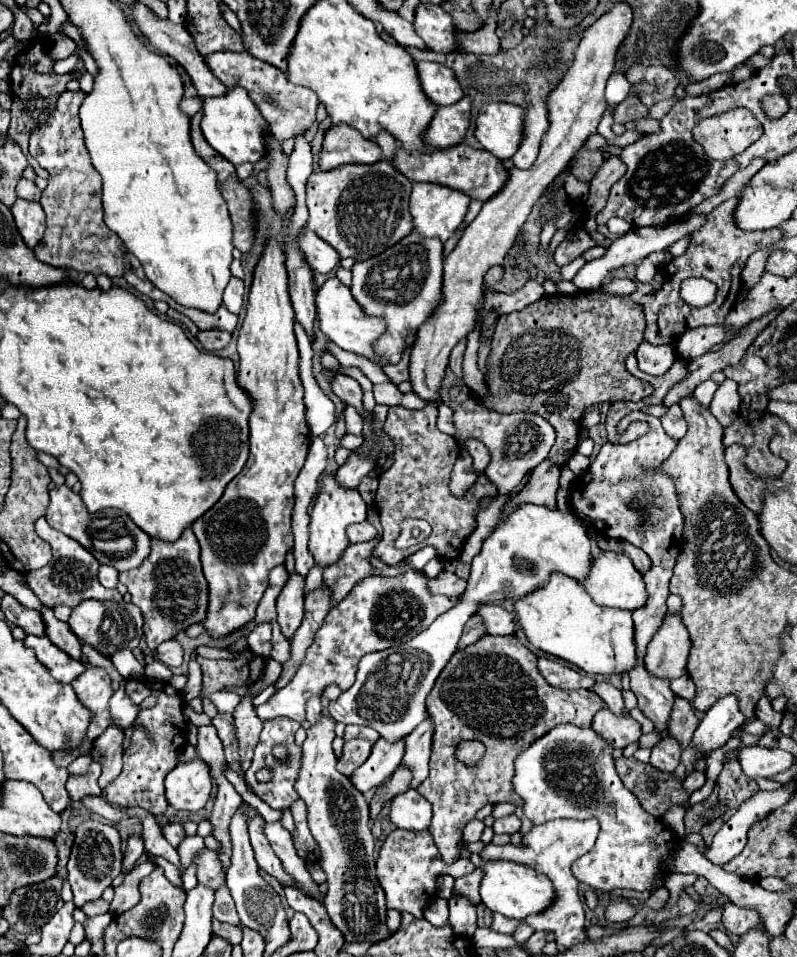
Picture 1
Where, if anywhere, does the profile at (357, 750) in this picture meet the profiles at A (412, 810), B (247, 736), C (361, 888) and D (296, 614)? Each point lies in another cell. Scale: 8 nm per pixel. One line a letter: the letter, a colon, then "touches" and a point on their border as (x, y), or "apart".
A: apart
B: apart
C: touches (340, 771)
D: apart

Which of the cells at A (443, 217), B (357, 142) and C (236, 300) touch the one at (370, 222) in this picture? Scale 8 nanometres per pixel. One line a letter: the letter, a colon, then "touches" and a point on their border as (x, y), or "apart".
A: touches (409, 207)
B: touches (351, 162)
C: apart

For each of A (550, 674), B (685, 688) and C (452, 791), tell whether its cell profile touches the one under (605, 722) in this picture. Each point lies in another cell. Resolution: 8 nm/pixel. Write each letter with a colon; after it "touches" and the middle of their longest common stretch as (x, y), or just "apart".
A: apart
B: apart
C: touches (594, 714)

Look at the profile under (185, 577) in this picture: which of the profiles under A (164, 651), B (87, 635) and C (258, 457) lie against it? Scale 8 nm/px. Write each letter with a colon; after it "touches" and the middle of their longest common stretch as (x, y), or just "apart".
A: touches (163, 642)
B: touches (142, 616)
C: touches (202, 571)

